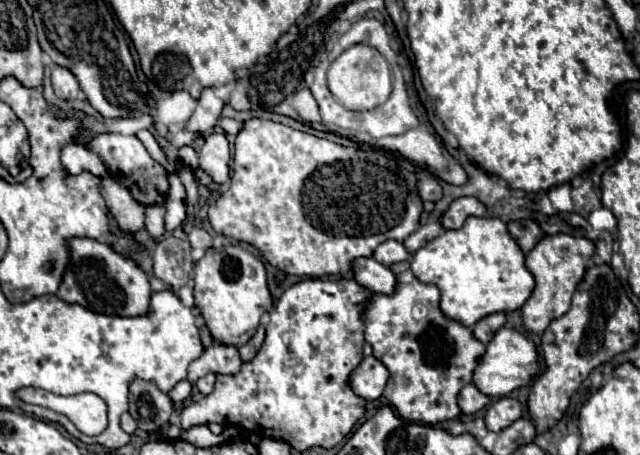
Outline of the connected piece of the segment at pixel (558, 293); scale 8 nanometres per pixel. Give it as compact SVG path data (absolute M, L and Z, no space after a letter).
M553 234L553 236L543 236L535 250L531 250L525 258L525 264L529 272L535 276L535 290L531 298L525 302L521 308L523 312L523 324L527 330L535 334L543 334L545 328L549 326L551 318L563 316L571 308L571 298L577 290L577 284L585 276L587 262L595 254L595 242L589 238L575 238L569 234Z

